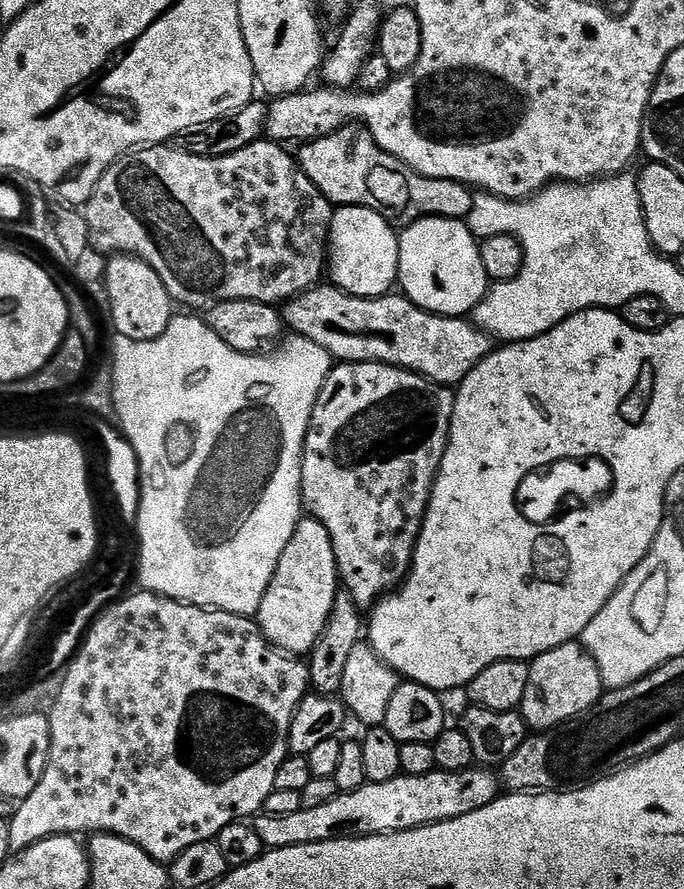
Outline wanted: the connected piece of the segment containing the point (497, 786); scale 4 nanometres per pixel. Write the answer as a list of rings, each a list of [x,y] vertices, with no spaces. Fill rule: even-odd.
[[[473,766],[461,772],[435,771],[421,776],[398,775],[390,778],[390,782],[374,782],[363,784],[353,792],[341,792],[323,806],[299,808],[294,814],[269,816],[260,814],[255,817],[254,827],[258,838],[262,838],[265,849],[289,848],[290,846],[306,846],[314,842],[327,840],[353,840],[355,836],[383,836],[386,832],[405,832],[411,828],[424,828],[428,824],[437,824],[443,820],[453,820],[462,814],[470,814],[474,810],[482,810],[490,802],[501,795],[502,784],[495,771],[484,766]]]

